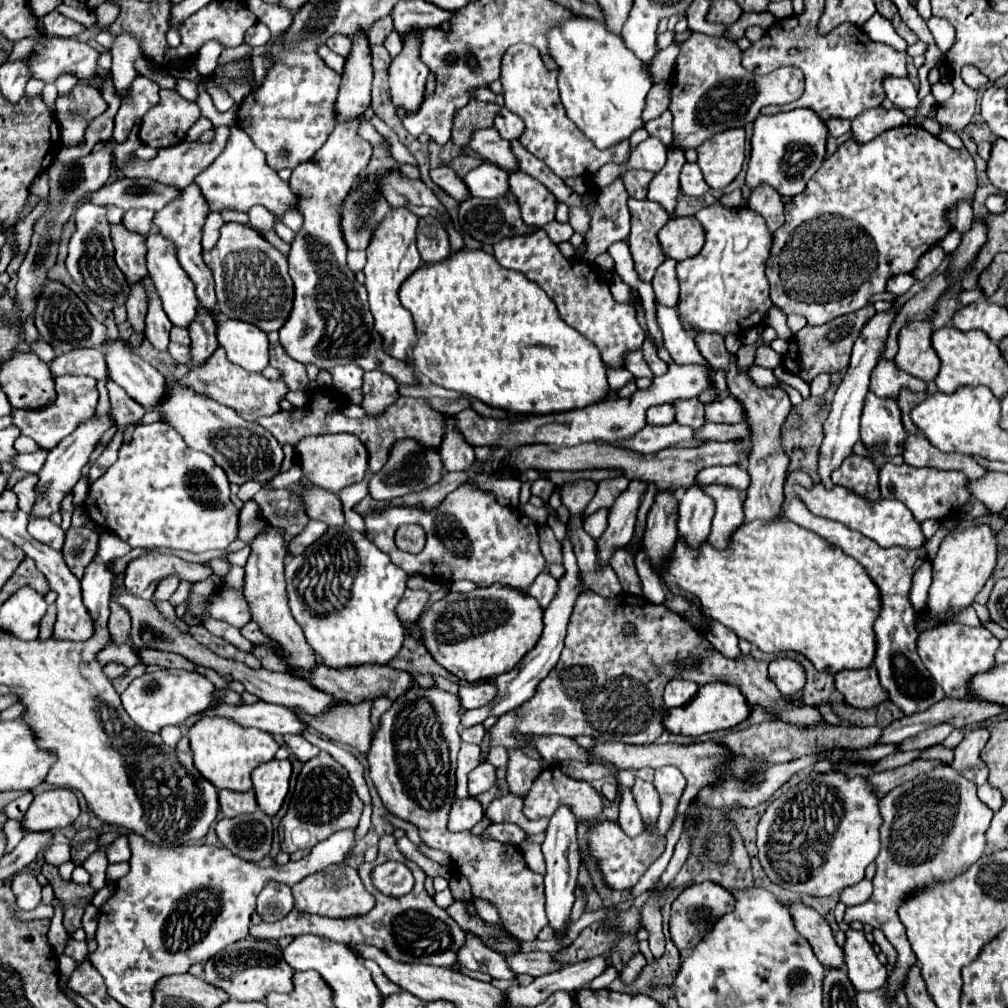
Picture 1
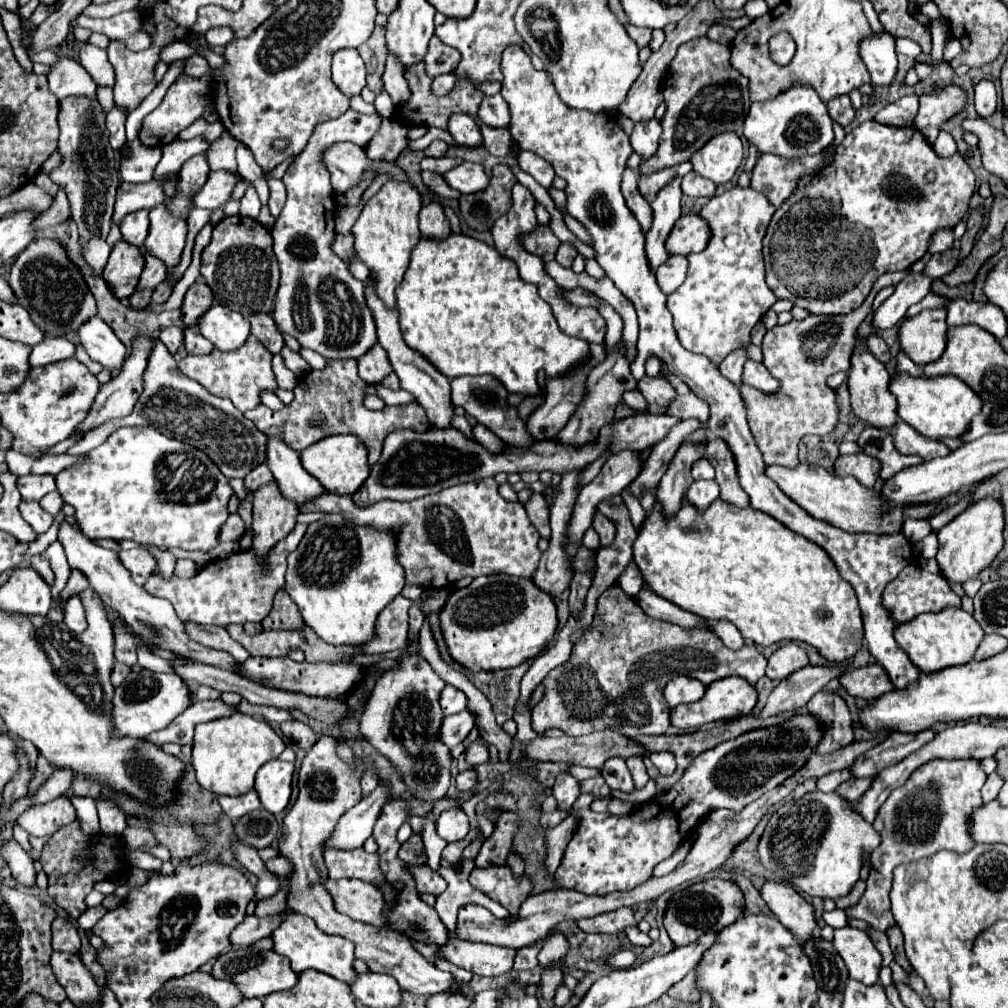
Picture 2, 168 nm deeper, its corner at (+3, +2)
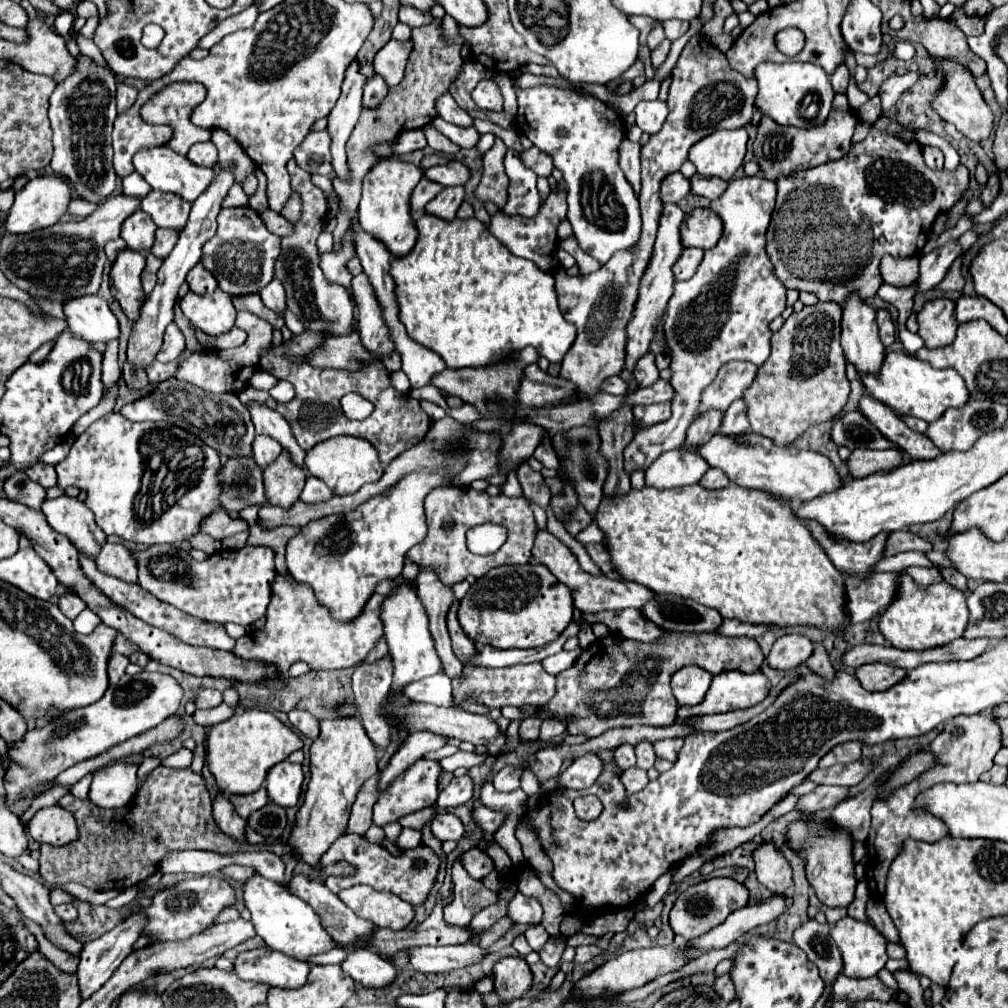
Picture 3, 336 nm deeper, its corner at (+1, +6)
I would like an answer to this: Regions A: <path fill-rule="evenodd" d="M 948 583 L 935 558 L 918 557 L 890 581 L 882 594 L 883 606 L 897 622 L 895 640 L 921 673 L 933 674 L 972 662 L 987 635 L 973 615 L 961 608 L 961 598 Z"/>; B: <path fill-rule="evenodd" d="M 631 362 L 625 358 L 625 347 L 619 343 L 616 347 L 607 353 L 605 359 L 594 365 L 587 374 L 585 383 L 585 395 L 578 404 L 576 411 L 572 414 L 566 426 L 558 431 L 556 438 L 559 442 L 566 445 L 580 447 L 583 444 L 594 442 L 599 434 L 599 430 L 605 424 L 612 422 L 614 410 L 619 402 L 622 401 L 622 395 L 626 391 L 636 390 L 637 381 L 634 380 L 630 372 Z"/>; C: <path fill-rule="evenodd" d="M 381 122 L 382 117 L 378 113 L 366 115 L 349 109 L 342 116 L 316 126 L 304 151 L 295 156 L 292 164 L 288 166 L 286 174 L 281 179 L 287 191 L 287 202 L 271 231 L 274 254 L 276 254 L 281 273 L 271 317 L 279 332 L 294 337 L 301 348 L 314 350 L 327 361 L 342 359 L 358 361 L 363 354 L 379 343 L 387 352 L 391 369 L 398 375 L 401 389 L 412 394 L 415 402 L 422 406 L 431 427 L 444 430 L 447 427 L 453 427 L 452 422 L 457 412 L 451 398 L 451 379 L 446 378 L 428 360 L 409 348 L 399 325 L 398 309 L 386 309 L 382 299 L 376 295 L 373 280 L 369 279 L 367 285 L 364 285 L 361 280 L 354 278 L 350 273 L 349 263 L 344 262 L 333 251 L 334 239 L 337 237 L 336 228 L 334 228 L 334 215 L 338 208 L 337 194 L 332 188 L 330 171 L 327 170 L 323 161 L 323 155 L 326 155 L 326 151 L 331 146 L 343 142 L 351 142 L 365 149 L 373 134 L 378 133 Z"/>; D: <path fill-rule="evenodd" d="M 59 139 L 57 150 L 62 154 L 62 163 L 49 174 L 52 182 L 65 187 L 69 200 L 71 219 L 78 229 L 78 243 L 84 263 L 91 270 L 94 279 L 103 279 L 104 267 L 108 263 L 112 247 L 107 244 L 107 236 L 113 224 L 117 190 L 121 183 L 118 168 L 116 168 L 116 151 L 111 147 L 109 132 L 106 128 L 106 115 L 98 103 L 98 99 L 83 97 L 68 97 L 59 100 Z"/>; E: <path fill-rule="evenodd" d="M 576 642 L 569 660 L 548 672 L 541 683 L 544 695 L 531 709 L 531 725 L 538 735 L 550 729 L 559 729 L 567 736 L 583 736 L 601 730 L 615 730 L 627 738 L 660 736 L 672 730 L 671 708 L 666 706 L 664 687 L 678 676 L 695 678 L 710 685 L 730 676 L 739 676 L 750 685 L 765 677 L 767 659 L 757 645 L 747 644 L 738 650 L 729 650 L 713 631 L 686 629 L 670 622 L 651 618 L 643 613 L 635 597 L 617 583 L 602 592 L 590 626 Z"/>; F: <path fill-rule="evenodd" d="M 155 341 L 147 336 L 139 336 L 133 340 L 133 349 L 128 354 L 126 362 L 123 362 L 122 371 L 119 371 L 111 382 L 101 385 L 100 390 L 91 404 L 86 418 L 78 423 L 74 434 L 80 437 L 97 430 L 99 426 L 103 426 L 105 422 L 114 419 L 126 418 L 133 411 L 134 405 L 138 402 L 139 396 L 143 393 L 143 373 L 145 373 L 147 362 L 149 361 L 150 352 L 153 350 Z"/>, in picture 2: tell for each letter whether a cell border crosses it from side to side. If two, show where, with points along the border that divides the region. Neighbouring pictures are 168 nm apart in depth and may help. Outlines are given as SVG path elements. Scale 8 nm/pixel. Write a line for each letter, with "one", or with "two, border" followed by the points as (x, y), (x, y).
A: two, border (960, 608), (946, 606), (940, 611), (920, 613), (912, 619), (897, 625)
B: one
C: two, border (365, 285), (366, 304), (373, 315), (378, 342)
D: one
E: one
F: one

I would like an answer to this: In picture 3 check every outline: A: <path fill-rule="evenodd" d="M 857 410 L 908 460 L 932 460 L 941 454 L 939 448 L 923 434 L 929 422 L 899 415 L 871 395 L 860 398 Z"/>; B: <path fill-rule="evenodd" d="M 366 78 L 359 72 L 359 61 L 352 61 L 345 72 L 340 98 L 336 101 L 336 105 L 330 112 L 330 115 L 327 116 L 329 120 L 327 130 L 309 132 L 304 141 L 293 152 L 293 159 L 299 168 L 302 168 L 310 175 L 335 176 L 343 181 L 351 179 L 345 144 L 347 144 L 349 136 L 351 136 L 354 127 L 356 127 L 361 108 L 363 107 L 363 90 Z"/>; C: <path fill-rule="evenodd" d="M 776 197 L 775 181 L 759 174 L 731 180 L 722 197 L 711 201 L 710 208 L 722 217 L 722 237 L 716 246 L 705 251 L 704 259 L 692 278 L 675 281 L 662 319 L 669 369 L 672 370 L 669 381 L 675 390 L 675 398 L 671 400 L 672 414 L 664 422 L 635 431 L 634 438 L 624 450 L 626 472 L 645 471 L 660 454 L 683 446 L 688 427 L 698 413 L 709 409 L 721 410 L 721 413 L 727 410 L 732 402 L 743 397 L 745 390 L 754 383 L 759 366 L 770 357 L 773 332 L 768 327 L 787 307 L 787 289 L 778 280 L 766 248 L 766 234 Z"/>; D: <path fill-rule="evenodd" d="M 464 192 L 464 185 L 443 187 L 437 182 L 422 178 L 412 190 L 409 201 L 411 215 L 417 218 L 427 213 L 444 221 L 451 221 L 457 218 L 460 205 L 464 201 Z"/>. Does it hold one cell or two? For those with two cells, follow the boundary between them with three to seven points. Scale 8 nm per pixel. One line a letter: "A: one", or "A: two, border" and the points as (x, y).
A: two, border (900, 415), (899, 417), (911, 429), (922, 433)
B: two, border (327, 130), (330, 138), (330, 163), (334, 175)
C: two, border (758, 367), (743, 359), (727, 361), (700, 395), (699, 412)
D: two, border (443, 187), (424, 207), (425, 212)

